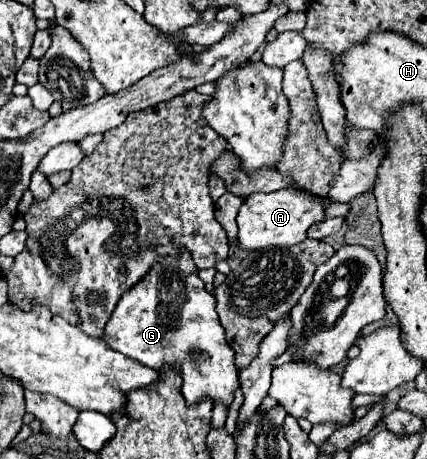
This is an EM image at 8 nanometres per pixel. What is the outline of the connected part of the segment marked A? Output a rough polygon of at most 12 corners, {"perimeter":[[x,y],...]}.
{"perimeter":[[301,190],[247,196],[237,246],[295,246],[325,206]]}

